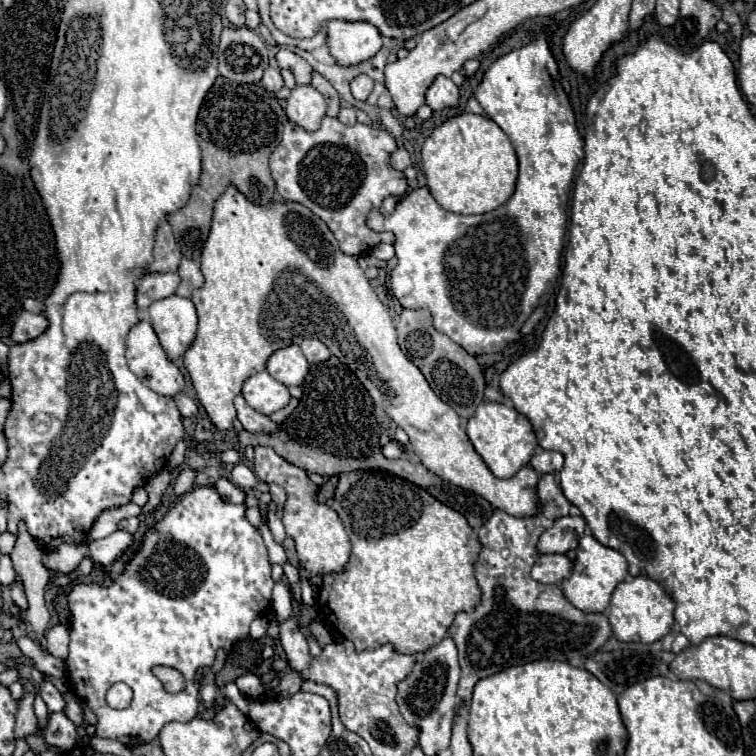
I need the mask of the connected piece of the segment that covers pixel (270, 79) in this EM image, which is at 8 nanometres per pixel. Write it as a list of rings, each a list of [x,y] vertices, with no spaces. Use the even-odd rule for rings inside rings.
[[[272,67],[266,69],[266,73],[262,77],[262,83],[264,83],[266,91],[272,91],[272,93],[278,93],[284,87],[284,81],[280,77],[280,71],[278,69],[272,69]]]

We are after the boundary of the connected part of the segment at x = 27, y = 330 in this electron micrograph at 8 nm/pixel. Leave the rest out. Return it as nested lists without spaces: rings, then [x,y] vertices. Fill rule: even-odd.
[[[22,311],[18,315],[18,319],[14,321],[12,329],[10,329],[10,339],[14,343],[30,341],[30,339],[38,337],[38,333],[42,333],[46,329],[46,325],[48,325],[48,321],[44,319],[44,315],[30,313],[30,311]]]

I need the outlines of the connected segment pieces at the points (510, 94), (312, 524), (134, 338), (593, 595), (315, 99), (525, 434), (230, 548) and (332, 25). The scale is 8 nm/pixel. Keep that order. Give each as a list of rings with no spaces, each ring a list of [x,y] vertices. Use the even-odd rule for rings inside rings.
[[[544,33],[536,41],[514,49],[496,59],[484,73],[474,97],[486,115],[510,137],[520,165],[516,191],[508,203],[484,215],[454,215],[444,211],[426,187],[410,191],[398,201],[394,213],[382,215],[372,209],[366,225],[372,231],[390,231],[396,235],[398,265],[392,271],[392,293],[406,309],[426,307],[434,317],[434,327],[464,347],[470,355],[500,353],[512,343],[522,341],[522,325],[532,315],[542,293],[560,275],[560,255],[566,233],[566,205],[578,161],[584,157],[584,141],[576,129],[576,119],[560,85],[558,65],[548,49]]]
[[[256,447],[256,463],[254,473],[264,483],[276,483],[282,485],[288,493],[288,501],[284,507],[282,523],[286,527],[286,535],[296,541],[296,551],[300,565],[316,575],[334,573],[338,569],[344,569],[348,557],[350,557],[350,539],[344,531],[344,525],[334,509],[330,509],[326,503],[320,503],[316,499],[318,485],[310,481],[306,469],[300,469],[286,459],[282,459],[272,447]]]
[[[140,321],[138,325],[134,325],[134,329],[130,329],[128,333],[128,341],[126,341],[126,359],[128,359],[128,365],[132,369],[132,373],[146,385],[150,387],[152,391],[156,391],[158,395],[164,395],[164,397],[176,397],[178,393],[184,391],[184,375],[182,371],[178,369],[176,363],[172,363],[168,359],[168,355],[164,353],[152,325],[148,321]]]
[[[586,533],[578,541],[576,549],[576,561],[572,575],[560,583],[560,589],[564,597],[580,611],[584,613],[604,613],[610,605],[610,597],[618,583],[622,583],[628,577],[628,563],[622,553],[598,543],[590,533]]]
[[[296,85],[286,101],[286,115],[306,131],[314,131],[326,113],[324,97],[312,85]]]
[[[488,401],[488,403],[478,405],[476,413],[468,419],[466,433],[468,433],[476,453],[484,459],[486,467],[500,479],[508,479],[518,469],[526,467],[534,453],[534,447],[536,447],[536,435],[534,435],[530,421],[516,409],[510,409],[502,403]]]
[[[198,487],[190,493],[186,493],[184,497],[180,497],[176,501],[176,505],[168,511],[168,515],[154,527],[146,533],[146,539],[142,541],[142,547],[140,551],[136,553],[136,557],[126,565],[126,571],[124,575],[120,575],[118,579],[112,581],[112,585],[98,585],[98,583],[80,583],[80,585],[74,585],[70,595],[68,595],[68,603],[70,603],[70,613],[72,613],[72,625],[70,625],[70,655],[66,659],[66,669],[68,669],[68,683],[70,687],[84,699],[84,703],[96,713],[98,717],[98,725],[96,725],[96,735],[98,737],[106,737],[106,739],[116,739],[116,741],[122,741],[124,745],[128,747],[136,747],[136,745],[142,745],[142,743],[150,743],[158,737],[158,733],[162,731],[162,727],[166,723],[172,723],[172,721],[178,721],[178,723],[188,723],[196,717],[198,713],[198,703],[200,703],[200,695],[198,695],[198,685],[196,685],[196,671],[198,669],[204,669],[204,667],[210,667],[216,659],[216,651],[218,649],[226,649],[230,651],[232,645],[240,639],[246,639],[248,637],[248,627],[250,623],[266,613],[266,609],[270,607],[272,603],[272,587],[274,587],[274,581],[270,577],[270,561],[268,561],[268,553],[266,553],[266,545],[262,541],[262,535],[256,527],[250,525],[250,521],[246,519],[246,505],[234,505],[230,501],[224,501],[214,489],[210,487]],[[154,665],[170,665],[174,667],[176,671],[180,671],[186,679],[186,687],[182,691],[178,691],[176,695],[168,693],[162,685],[162,681],[152,673],[152,667]],[[118,681],[124,681],[126,685],[132,687],[134,691],[134,699],[130,703],[130,707],[122,709],[122,711],[116,711],[112,707],[108,707],[104,695],[106,691],[118,683]]]
[[[334,19],[328,23],[328,49],[332,53],[332,57],[336,59],[338,65],[358,65],[360,61],[370,59],[374,53],[378,53],[378,49],[382,49],[382,35],[378,31],[378,27],[374,27],[372,23],[366,21],[340,21]]]

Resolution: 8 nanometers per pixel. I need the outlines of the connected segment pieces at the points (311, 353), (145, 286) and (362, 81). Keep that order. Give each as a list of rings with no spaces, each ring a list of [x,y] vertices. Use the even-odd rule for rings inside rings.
[[[304,339],[300,349],[310,363],[322,363],[322,361],[330,359],[330,355],[332,355],[330,349],[320,339]]]
[[[146,273],[138,283],[136,303],[138,303],[138,307],[146,309],[154,301],[174,295],[178,285],[180,285],[178,273]]]
[[[358,75],[358,77],[350,83],[350,87],[352,87],[352,95],[354,95],[354,99],[358,99],[358,101],[366,101],[368,95],[372,93],[374,81],[372,81],[370,77],[366,77],[366,75]]]

